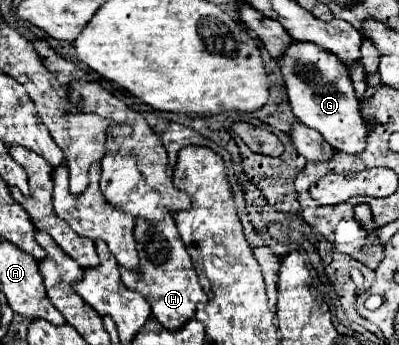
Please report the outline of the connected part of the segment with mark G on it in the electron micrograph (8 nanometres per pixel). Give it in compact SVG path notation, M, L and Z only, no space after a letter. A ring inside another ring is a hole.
M291 43L283 59L277 61L281 77L285 81L285 91L293 115L307 127L317 129L323 139L333 147L345 153L359 153L365 147L367 127L359 113L359 99L355 97L353 83L347 67L335 59L329 51L315 47L315 43Z

